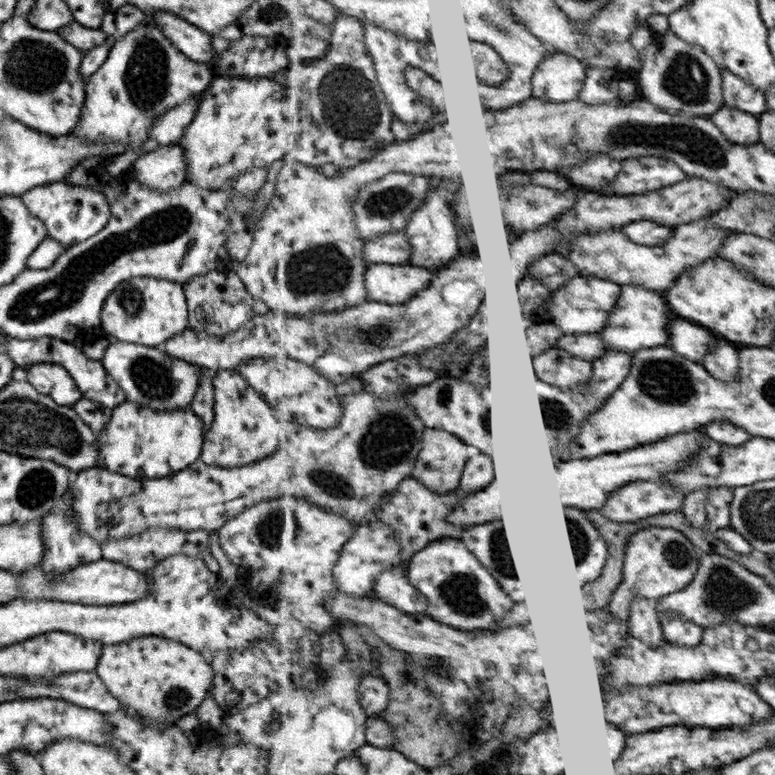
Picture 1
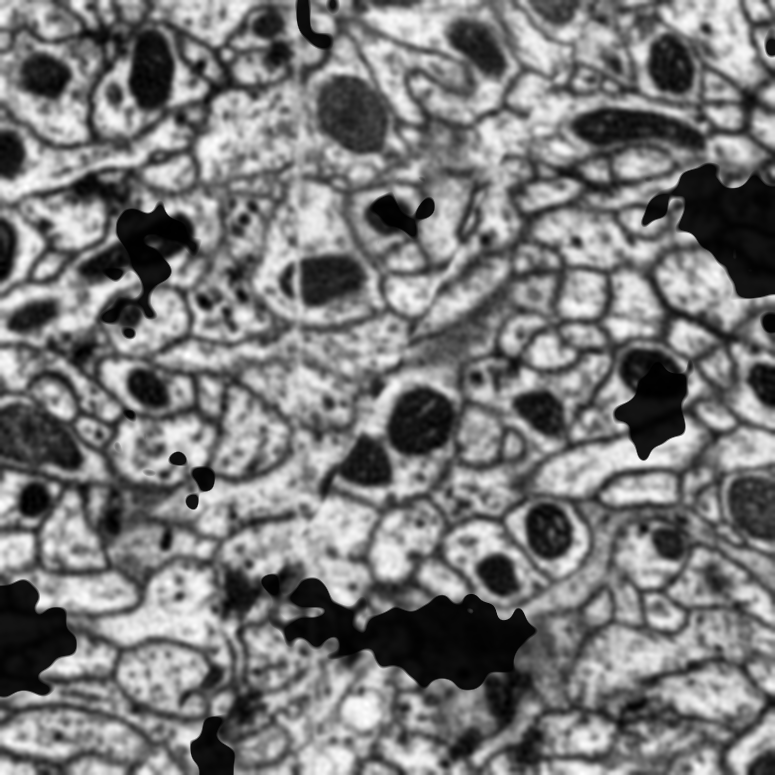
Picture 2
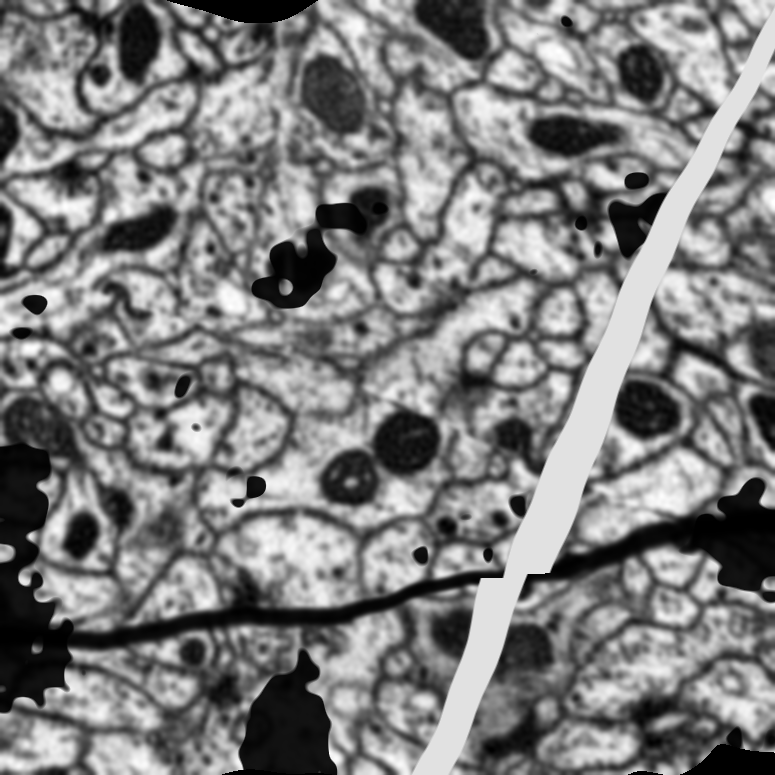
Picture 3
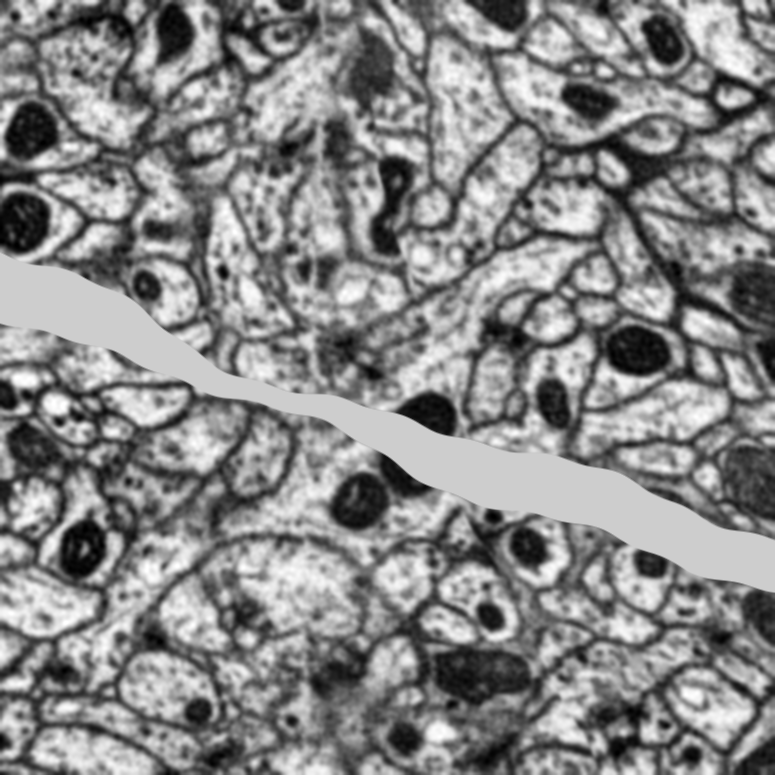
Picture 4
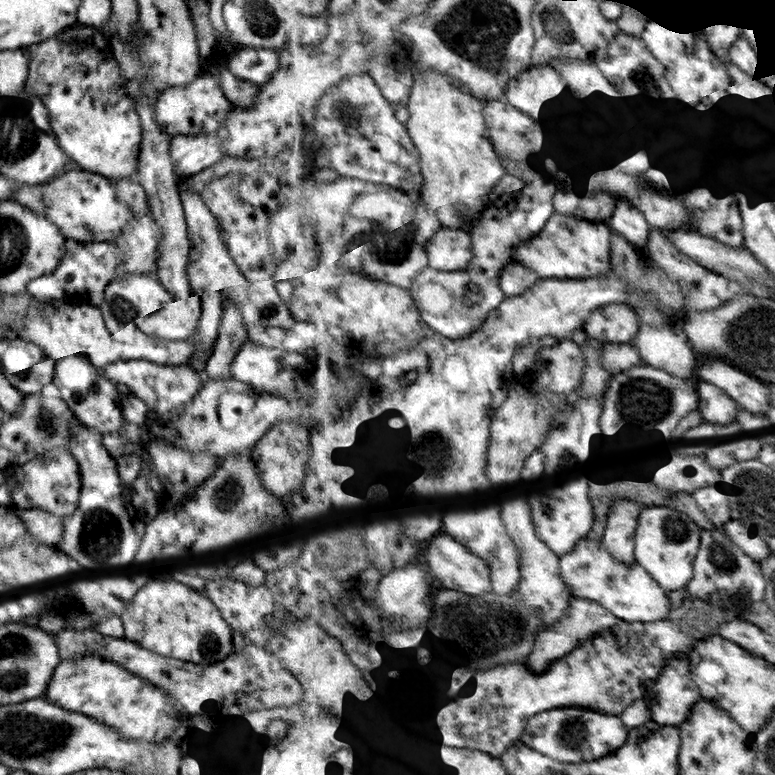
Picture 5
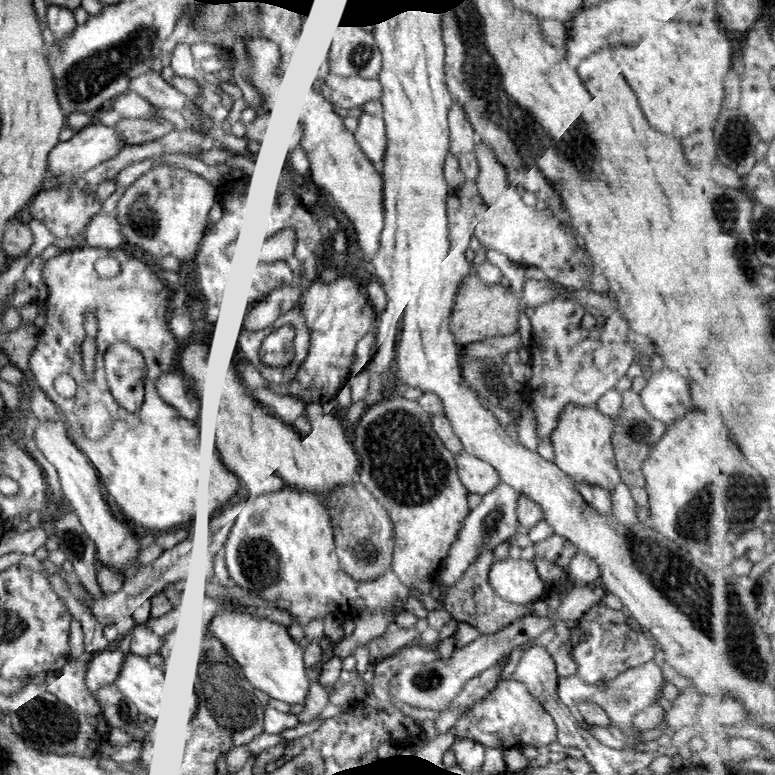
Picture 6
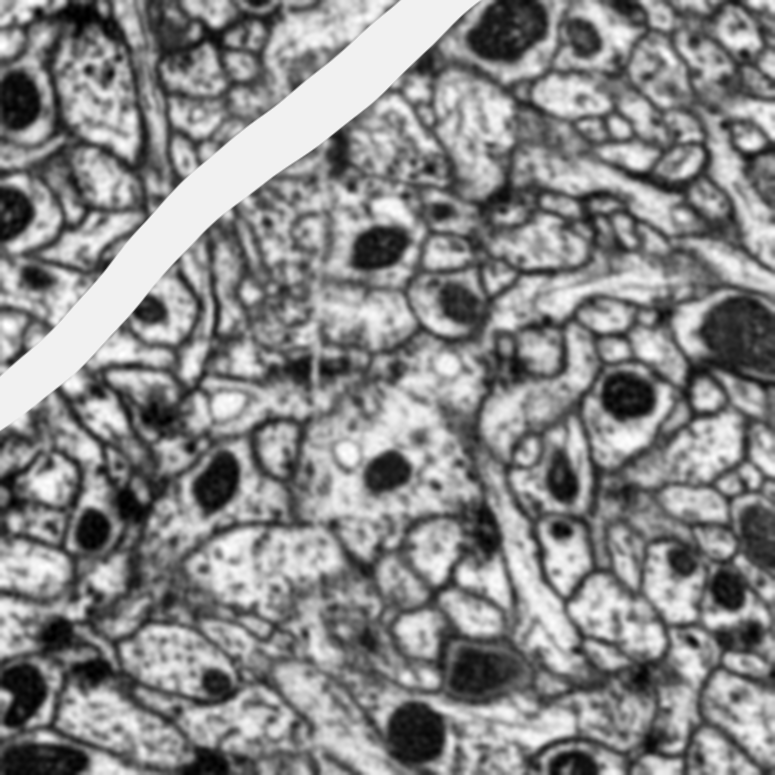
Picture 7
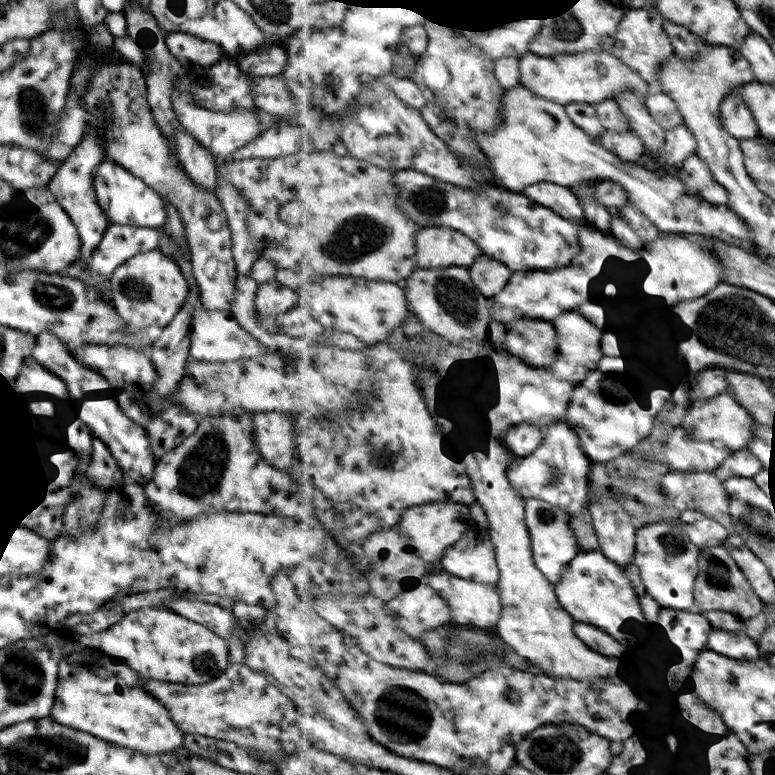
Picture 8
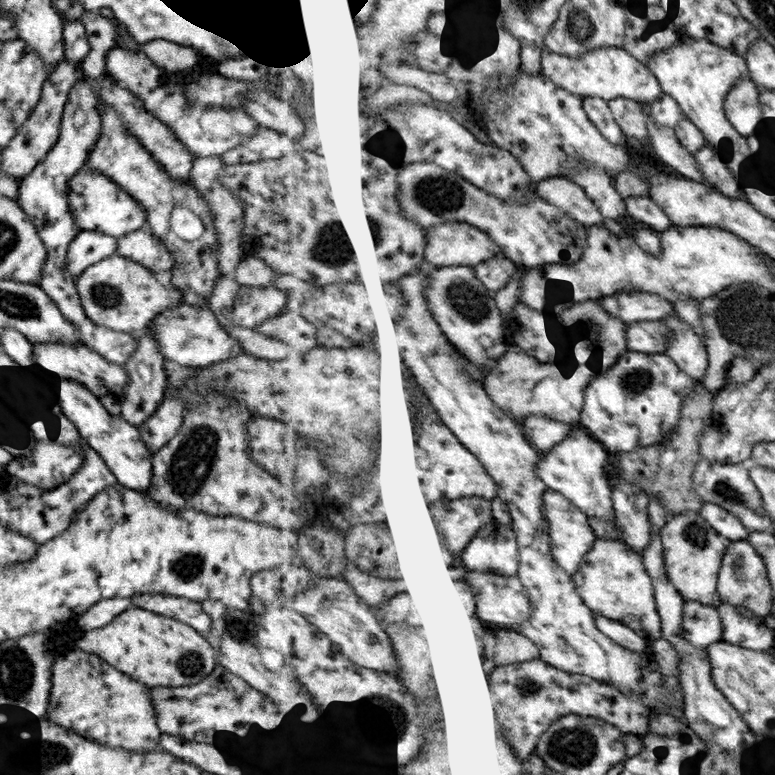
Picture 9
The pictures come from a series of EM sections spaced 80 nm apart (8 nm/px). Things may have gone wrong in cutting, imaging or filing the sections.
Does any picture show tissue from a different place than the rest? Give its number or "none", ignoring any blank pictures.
6

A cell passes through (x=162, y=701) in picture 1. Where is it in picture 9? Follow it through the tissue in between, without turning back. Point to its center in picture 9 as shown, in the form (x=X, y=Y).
(x=158, y=652)

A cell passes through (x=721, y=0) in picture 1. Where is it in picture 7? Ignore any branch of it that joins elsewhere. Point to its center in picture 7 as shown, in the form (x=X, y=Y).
(x=716, y=76)

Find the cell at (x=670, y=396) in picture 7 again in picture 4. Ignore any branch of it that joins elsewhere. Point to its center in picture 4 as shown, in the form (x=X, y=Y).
(x=638, y=354)

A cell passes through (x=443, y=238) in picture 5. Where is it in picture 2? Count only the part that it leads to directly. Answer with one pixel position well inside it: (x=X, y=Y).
(x=411, y=258)

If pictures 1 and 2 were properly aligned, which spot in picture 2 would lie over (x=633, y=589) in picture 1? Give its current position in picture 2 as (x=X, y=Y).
(x=620, y=580)

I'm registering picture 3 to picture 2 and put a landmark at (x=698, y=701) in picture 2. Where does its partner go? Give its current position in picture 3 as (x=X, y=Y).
(x=718, y=704)

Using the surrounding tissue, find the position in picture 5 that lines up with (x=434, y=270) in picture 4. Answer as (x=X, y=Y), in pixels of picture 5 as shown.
(x=448, y=313)

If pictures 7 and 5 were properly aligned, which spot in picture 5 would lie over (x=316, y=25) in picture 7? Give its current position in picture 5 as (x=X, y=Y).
(x=324, y=58)

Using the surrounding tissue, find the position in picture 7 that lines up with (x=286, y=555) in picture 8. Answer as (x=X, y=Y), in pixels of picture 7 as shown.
(x=298, y=569)

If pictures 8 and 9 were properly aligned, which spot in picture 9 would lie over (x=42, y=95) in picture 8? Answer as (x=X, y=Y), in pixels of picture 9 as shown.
(x=19, y=101)

